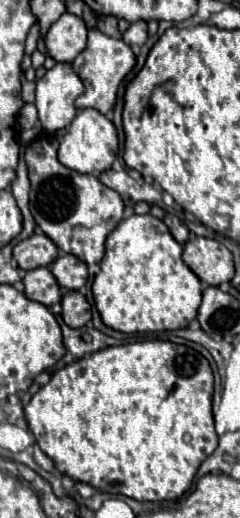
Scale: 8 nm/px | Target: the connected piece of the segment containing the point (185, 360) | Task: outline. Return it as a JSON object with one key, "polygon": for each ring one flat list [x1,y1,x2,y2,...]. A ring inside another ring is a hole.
{"polygon":[[135,341,135,343,125,343,119,347,105,347,97,353,91,353,89,357,83,357,79,361,73,361,65,365,63,369,55,371,51,381,43,385,31,401,25,405,25,419,35,435,37,445,45,455,49,455,61,475,67,475,75,481,89,483,95,489,103,493,113,493,113,495,125,495,137,501,163,501,176,500,191,487,193,477,199,469,199,465,215,451,217,447,217,433,213,427,213,411,211,411,211,397,213,397,213,373,209,361,195,349,185,347,185,345,175,345,171,341]]}

